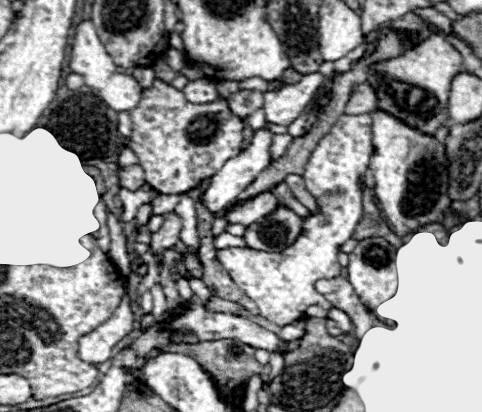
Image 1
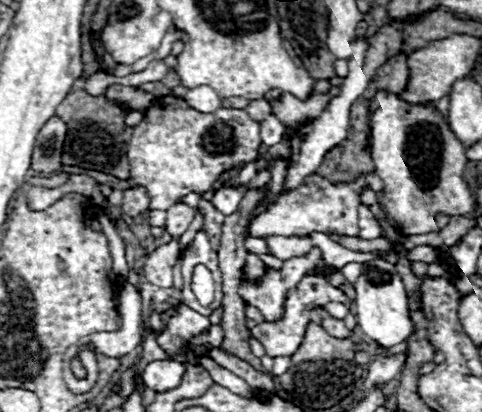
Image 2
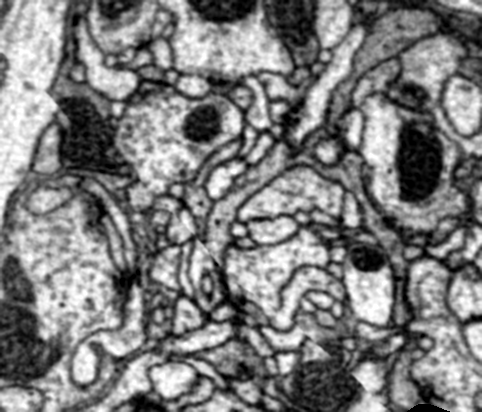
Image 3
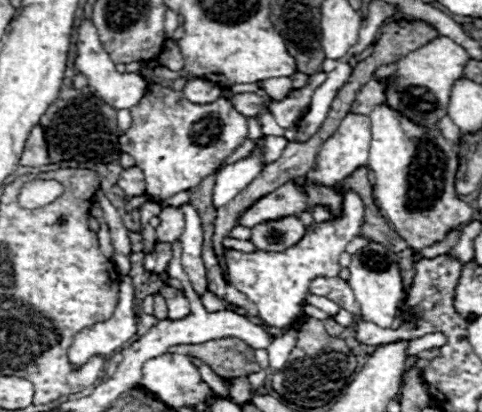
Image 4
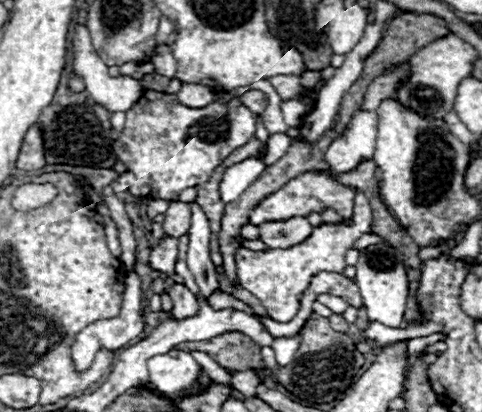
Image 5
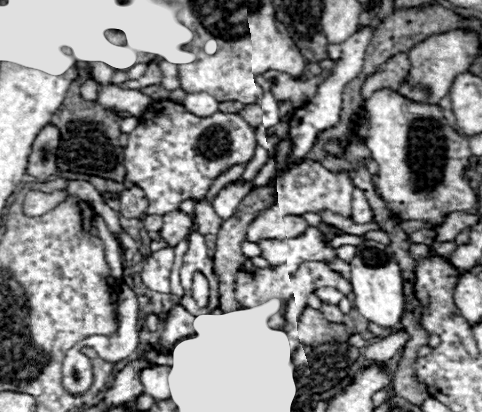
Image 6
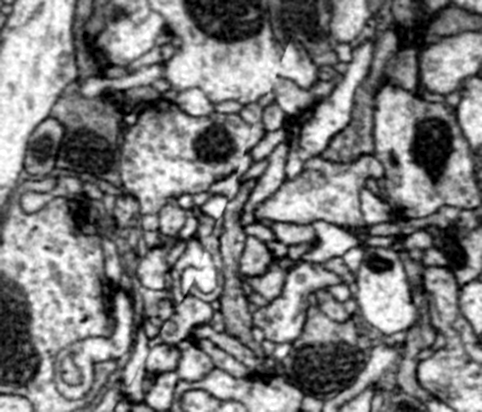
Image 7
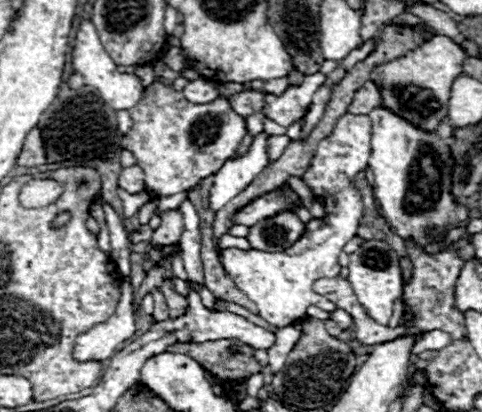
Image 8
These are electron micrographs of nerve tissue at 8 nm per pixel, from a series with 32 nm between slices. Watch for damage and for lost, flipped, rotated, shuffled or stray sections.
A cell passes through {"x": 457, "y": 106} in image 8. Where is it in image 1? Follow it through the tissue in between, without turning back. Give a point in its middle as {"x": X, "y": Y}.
{"x": 468, "y": 94}

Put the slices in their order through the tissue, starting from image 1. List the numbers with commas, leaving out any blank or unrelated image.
1, 8, 4, 5, 3, 6, 2, 7

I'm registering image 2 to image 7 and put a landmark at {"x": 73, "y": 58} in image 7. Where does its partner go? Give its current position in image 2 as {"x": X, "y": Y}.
{"x": 81, "y": 55}

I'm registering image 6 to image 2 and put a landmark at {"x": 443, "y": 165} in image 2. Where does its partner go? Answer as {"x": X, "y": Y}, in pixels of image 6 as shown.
{"x": 446, "y": 160}

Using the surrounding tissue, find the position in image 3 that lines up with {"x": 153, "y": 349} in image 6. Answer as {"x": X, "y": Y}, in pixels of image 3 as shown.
{"x": 160, "y": 345}

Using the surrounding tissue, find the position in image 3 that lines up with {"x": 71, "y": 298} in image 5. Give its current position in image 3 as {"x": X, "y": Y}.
{"x": 73, "y": 308}

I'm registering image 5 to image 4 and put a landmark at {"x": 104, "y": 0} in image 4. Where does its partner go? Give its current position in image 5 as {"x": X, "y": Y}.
{"x": 98, "y": 3}

